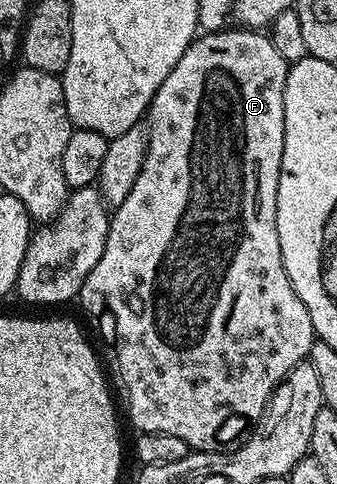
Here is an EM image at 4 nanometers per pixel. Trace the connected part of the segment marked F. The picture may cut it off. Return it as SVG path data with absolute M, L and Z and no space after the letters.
M227 27L218 33L204 32L202 35L196 36L191 46L185 51L185 55L181 55L181 59L177 59L177 67L173 67L173 71L169 71L165 83L161 83L161 87L157 87L157 91L153 95L147 131L149 143L147 144L145 163L141 167L141 175L137 175L137 183L133 183L133 191L129 191L125 203L121 203L110 214L111 226L105 239L105 251L101 251L101 259L97 259L97 267L93 267L93 271L89 271L85 283L79 289L78 300L83 301L84 307L99 320L100 331L115 337L115 361L119 364L119 377L123 380L124 391L127 392L127 413L131 416L132 423L136 425L136 430L139 433L177 435L177 439L185 439L188 450L191 451L221 453L230 450L236 443L242 442L251 432L255 422L261 419L275 389L285 379L285 375L289 375L289 371L293 371L293 367L302 365L308 360L311 346L317 340L313 319L309 319L309 311L305 311L305 303L301 303L301 299L297 295L297 291L293 289L293 283L285 271L285 263L281 257L281 239L277 239L277 183L279 182L281 155L285 143L285 83L287 82L288 68L289 63L285 59L281 59L281 55L277 55L277 47L273 47L271 38L266 32L252 31L246 27Z

